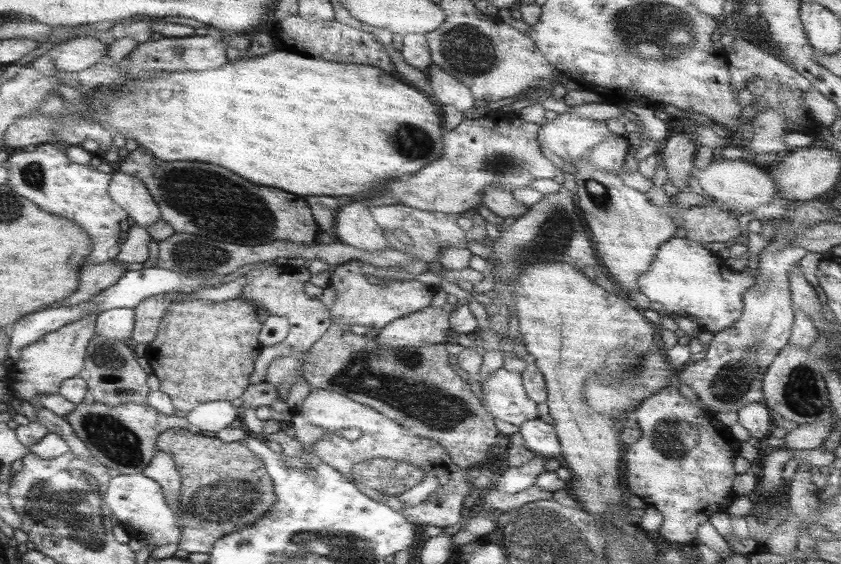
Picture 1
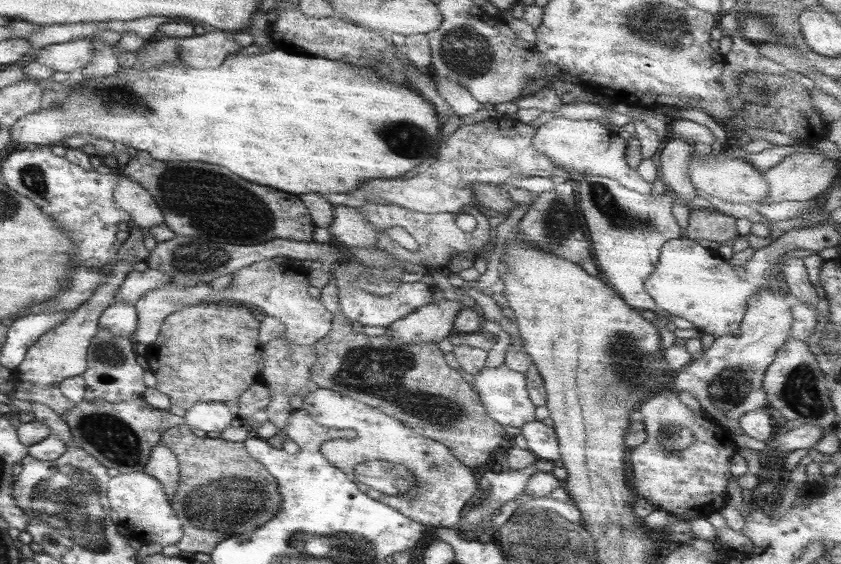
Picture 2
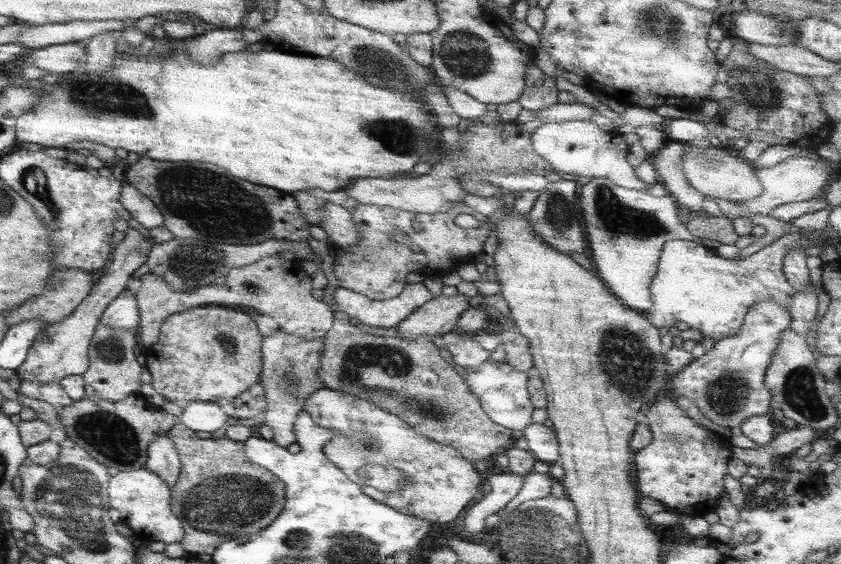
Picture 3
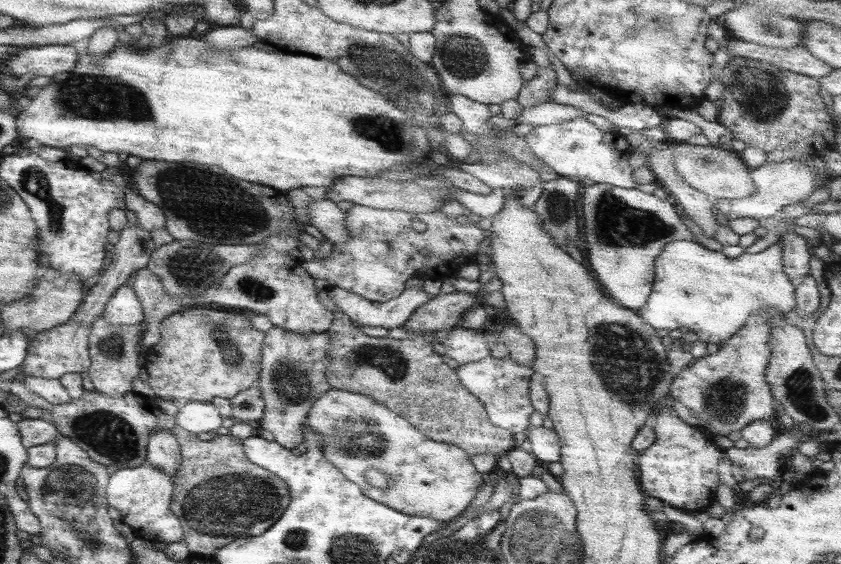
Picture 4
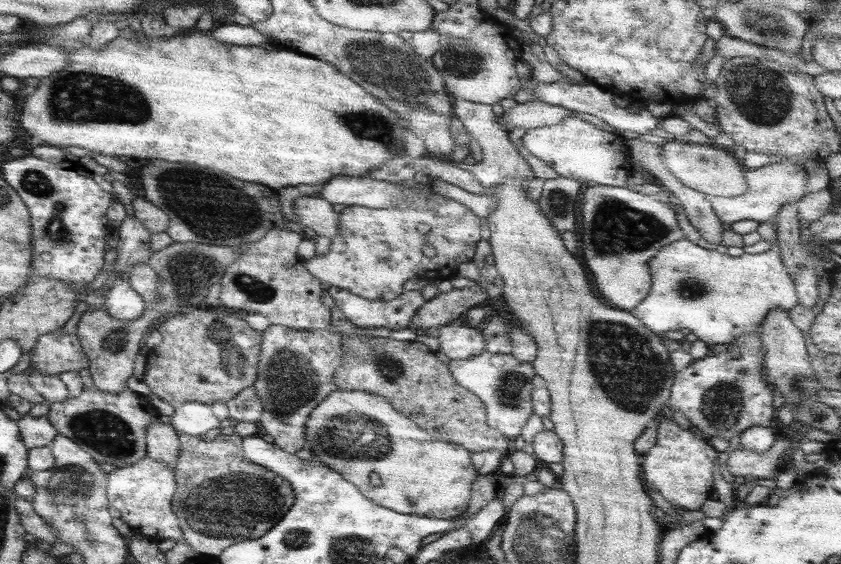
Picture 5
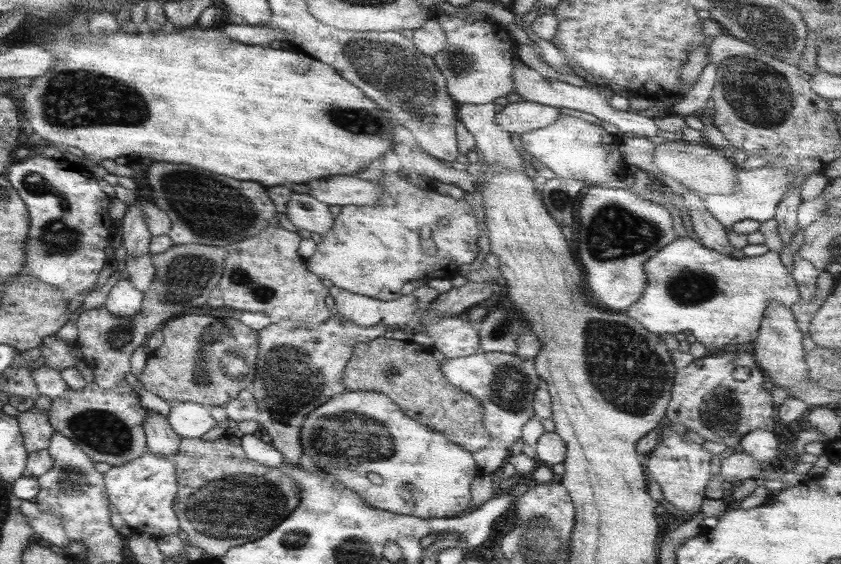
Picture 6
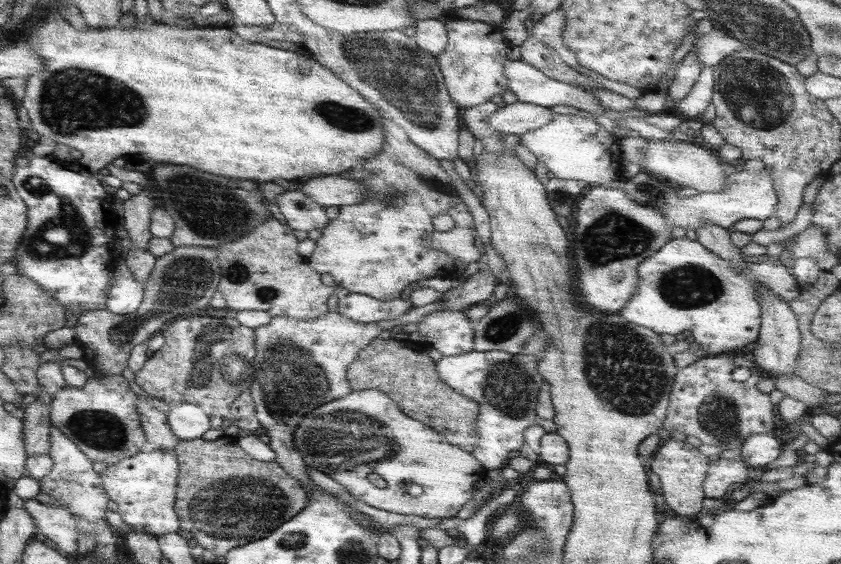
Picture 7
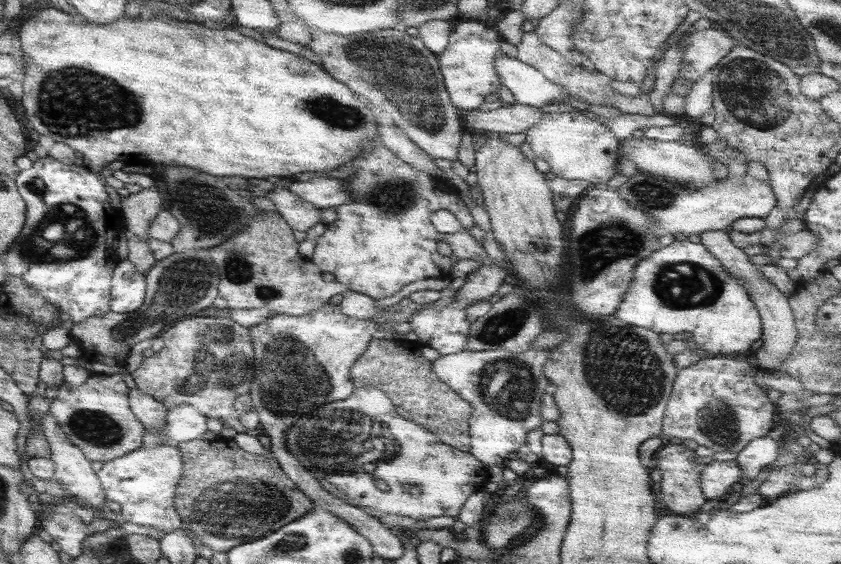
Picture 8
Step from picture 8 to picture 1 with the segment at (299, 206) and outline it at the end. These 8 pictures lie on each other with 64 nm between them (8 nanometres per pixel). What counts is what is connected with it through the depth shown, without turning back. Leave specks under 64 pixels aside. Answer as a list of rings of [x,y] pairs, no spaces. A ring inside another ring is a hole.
[[[350,203],[336,210],[333,235],[335,240],[364,252],[389,248],[389,242],[370,209],[361,203]]]

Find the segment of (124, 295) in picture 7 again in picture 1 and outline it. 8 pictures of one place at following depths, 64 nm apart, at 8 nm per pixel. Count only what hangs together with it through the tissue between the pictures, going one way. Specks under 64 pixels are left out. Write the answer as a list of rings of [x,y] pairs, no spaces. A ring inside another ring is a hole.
[[[113,308],[98,314],[95,334],[108,340],[128,342],[131,340],[135,321],[133,308]]]

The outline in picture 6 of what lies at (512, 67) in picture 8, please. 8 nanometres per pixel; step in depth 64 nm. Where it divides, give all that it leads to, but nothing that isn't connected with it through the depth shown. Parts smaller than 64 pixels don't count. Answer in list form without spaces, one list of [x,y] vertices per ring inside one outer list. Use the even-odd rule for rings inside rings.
[[[519,64],[521,67],[513,68],[512,80],[514,88],[524,101],[535,102],[554,108],[568,108],[568,110],[577,110],[578,112],[584,112],[591,114],[601,121],[612,124],[622,133],[632,133],[636,137],[650,138],[650,136],[656,136],[660,133],[660,130],[654,124],[653,118],[642,116],[642,114],[636,114],[636,112],[614,110],[610,104],[608,104],[609,96],[613,95],[613,91],[610,87],[604,85],[593,84],[591,86],[575,86],[566,82],[557,81],[557,79],[544,78],[539,72],[536,72],[531,67]]]

